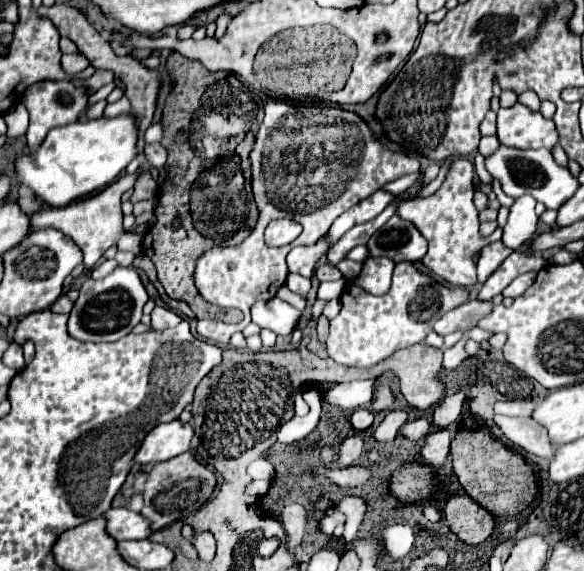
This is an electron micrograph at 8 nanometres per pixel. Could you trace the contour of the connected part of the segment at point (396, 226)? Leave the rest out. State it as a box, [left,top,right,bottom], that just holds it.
[367,215,427,263]

